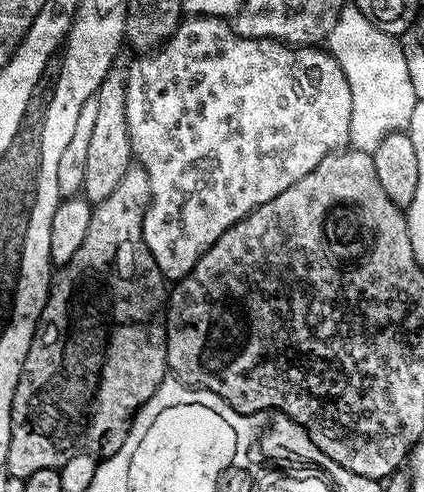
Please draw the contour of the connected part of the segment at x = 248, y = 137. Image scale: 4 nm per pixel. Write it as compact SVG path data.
M191 17L176 28L176 32L157 50L139 57L139 62L129 63L126 71L124 116L128 120L130 152L137 165L148 176L150 207L144 216L144 244L152 252L152 260L160 268L163 278L183 278L202 259L203 254L228 228L245 220L256 208L268 204L280 192L292 188L296 180L304 180L330 154L337 154L350 146L352 124L352 94L340 64L325 49L312 46L288 46L269 40L239 38L225 21L216 18Z

